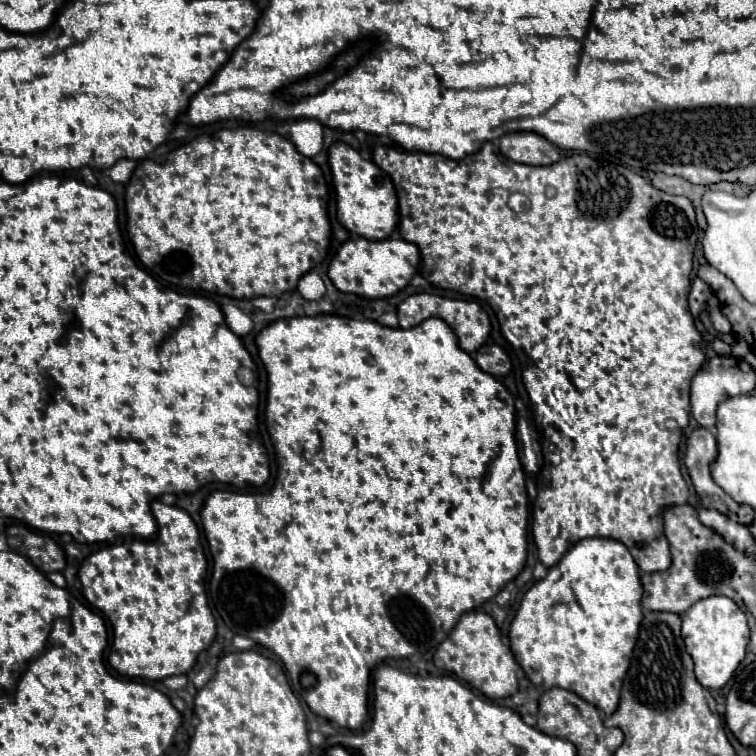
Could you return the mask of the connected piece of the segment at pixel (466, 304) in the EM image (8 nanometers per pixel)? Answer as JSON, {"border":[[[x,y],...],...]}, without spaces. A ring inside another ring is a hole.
{"border":[[[417,293],[407,297],[399,307],[397,307],[397,317],[399,317],[399,327],[401,329],[409,329],[413,325],[419,325],[421,321],[429,319],[429,317],[441,317],[457,335],[459,339],[459,347],[465,349],[467,353],[477,351],[485,339],[489,337],[489,317],[485,313],[485,309],[477,303],[477,301],[469,301],[469,299],[447,299],[441,295],[431,295],[431,293]]]}

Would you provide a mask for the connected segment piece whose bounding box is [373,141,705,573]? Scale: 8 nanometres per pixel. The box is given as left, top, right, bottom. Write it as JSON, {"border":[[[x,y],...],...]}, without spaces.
{"border":[[[491,141],[483,143],[477,153],[465,155],[463,159],[449,159],[439,153],[375,147],[373,161],[393,179],[399,199],[399,233],[405,241],[411,241],[419,247],[423,257],[421,275],[439,289],[453,289],[472,298],[483,297],[493,307],[501,323],[503,337],[515,347],[523,371],[523,383],[531,399],[535,425],[541,435],[547,435],[555,445],[555,449],[545,455],[541,477],[537,477],[537,497],[533,503],[533,537],[537,543],[539,561],[549,569],[557,565],[561,557],[581,539],[609,537],[625,543],[641,573],[665,571],[671,565],[671,555],[663,533],[663,513],[673,505],[687,503],[689,497],[687,483],[679,469],[677,449],[681,433],[689,423],[689,383],[705,361],[701,347],[703,339],[695,327],[687,303],[687,295],[691,291],[689,275],[693,269],[693,251],[699,231],[691,201],[687,197],[675,197],[653,189],[653,185],[641,175],[623,165],[607,165],[605,175],[605,165],[586,153],[575,153],[549,167],[533,167],[503,157],[499,147]]]}

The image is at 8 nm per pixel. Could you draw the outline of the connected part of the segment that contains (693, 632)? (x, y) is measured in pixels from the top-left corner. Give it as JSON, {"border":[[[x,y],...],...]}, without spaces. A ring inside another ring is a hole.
{"border":[[[705,597],[683,613],[683,629],[687,653],[695,663],[695,677],[705,689],[721,689],[745,659],[749,643],[747,615],[729,597]]]}

